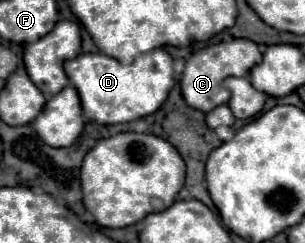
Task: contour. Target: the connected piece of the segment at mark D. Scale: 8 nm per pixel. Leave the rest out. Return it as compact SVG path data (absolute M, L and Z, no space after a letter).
M164 50L138 56L132 64L120 64L106 54L80 54L64 62L64 70L78 90L84 116L98 124L132 122L156 112L174 86L172 58Z

